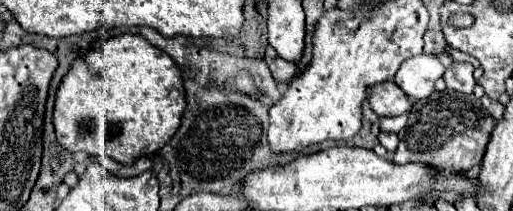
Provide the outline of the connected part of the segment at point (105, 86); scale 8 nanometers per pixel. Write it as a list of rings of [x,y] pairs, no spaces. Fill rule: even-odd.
[[[129,33],[105,41],[101,49],[89,51],[89,55],[85,55],[83,59],[85,61],[77,61],[71,67],[57,91],[53,111],[57,141],[71,153],[83,151],[87,155],[105,155],[121,165],[131,165],[135,159],[151,155],[167,145],[179,129],[183,111],[187,107],[181,71],[175,61],[161,49],[147,43],[147,39],[143,39],[141,35]]]

